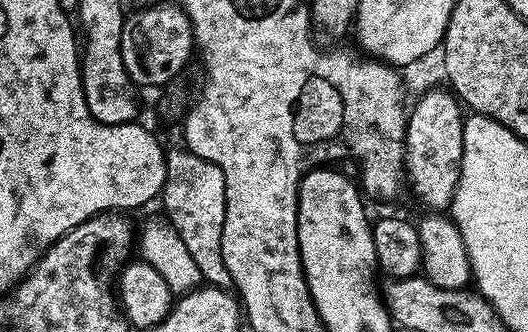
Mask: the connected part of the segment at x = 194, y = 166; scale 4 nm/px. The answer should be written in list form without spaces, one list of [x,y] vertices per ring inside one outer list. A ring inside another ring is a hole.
[[[168,146],[165,154],[166,180],[162,186],[160,203],[162,202],[165,215],[180,234],[180,238],[191,252],[193,260],[201,270],[203,279],[213,286],[222,289],[231,289],[233,282],[228,273],[228,268],[224,268],[223,252],[220,248],[220,241],[223,235],[224,216],[226,215],[226,197],[224,196],[224,174],[219,165],[212,164],[200,156],[196,156],[185,146]]]

